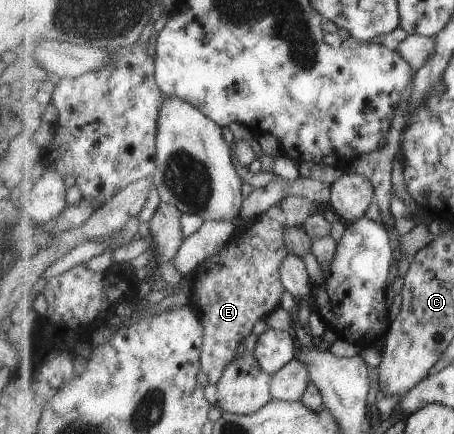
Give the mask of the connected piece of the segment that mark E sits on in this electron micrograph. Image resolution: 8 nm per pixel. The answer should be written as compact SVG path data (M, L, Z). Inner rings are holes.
M289 196L284 200L281 200L278 204L275 204L270 210L267 210L264 214L257 217L253 223L247 223L246 230L237 236L237 238L232 239L222 250L219 250L216 254L209 256L199 267L190 274L187 279L192 287L192 298L191 298L191 308L200 316L200 322L204 324L204 346L202 347L202 372L207 376L208 382L216 385L221 381L225 370L232 364L237 358L237 348L239 344L243 344L245 338L253 332L255 324L259 320L264 320L268 314L271 314L273 310L280 308L281 298L286 294L285 284L282 280L282 267L285 260L290 256L290 251L288 250L288 243L286 242L286 231L292 227L301 227L305 225L305 222L314 215L321 215L323 210L325 210L325 205L329 205L329 202L325 204L315 204L307 198L301 198L301 196Z

